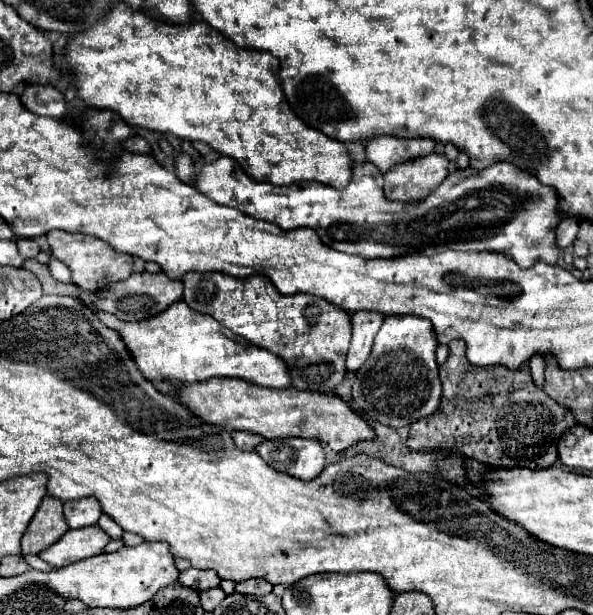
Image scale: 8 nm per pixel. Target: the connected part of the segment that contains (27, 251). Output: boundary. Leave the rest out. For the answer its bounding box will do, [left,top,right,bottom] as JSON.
[17,239,41,259]

